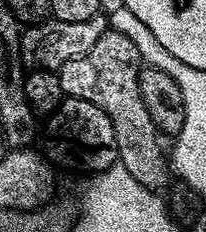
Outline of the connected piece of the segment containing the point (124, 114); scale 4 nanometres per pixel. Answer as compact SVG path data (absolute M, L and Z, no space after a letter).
M108 30L93 42L93 50L83 56L64 64L57 75L63 87L64 97L72 100L93 102L113 122L113 130L119 147L118 163L137 182L152 190L162 189L162 184L169 176L169 164L165 159L165 148L159 145L160 133L153 118L149 118L149 110L145 110L145 102L139 96L139 73L141 61L137 46L121 32Z

